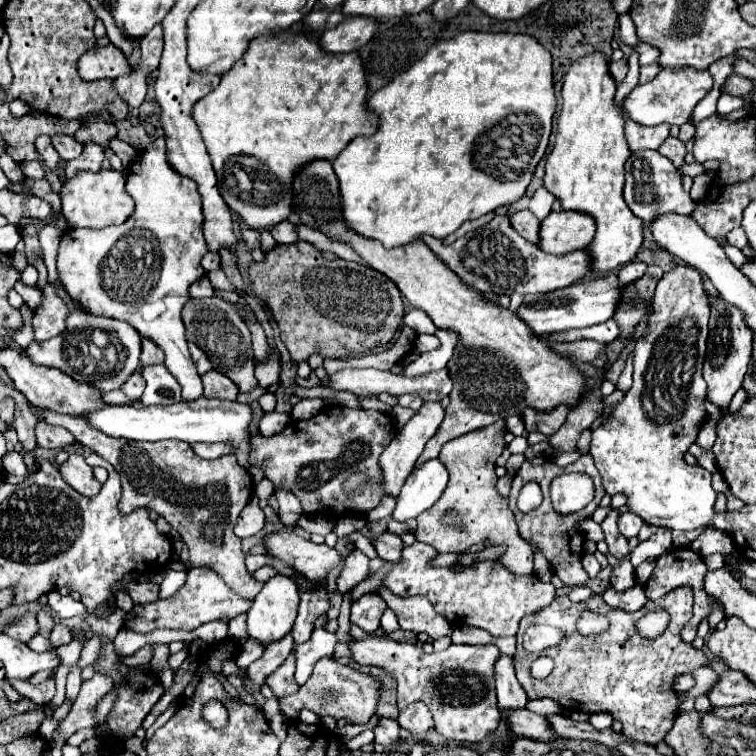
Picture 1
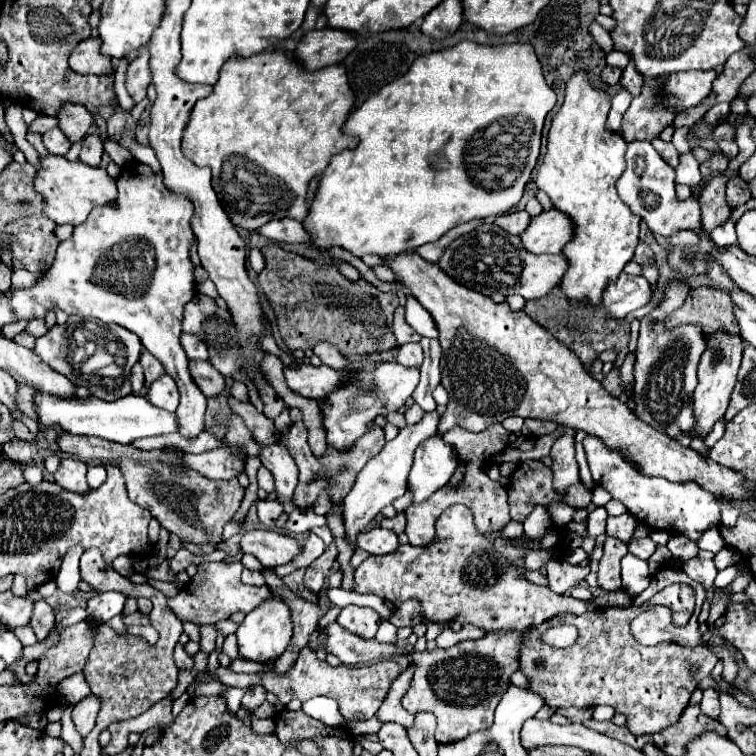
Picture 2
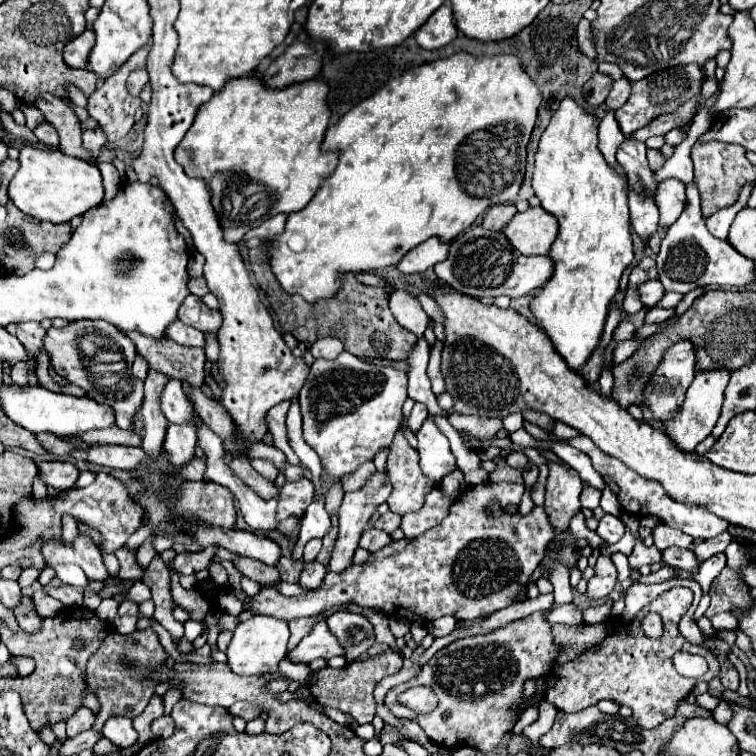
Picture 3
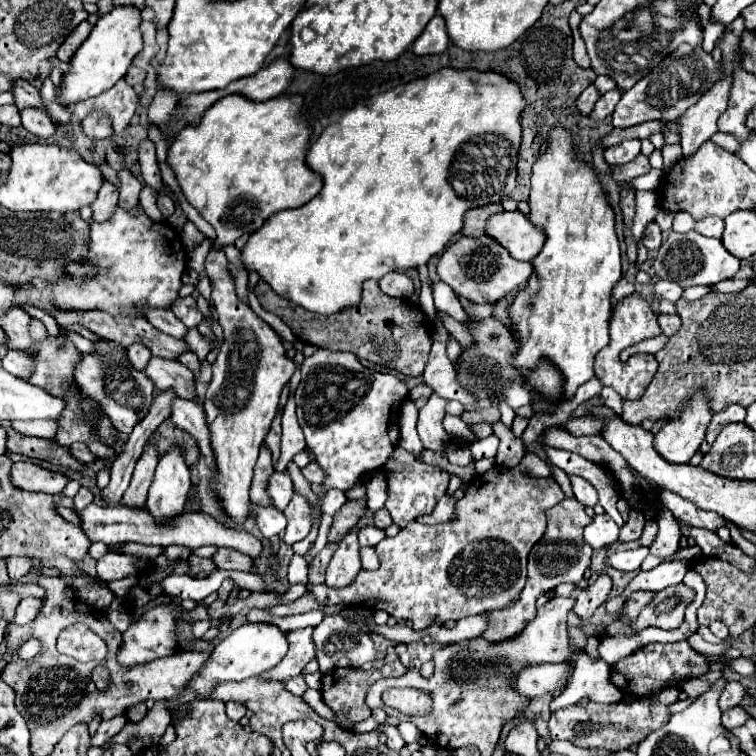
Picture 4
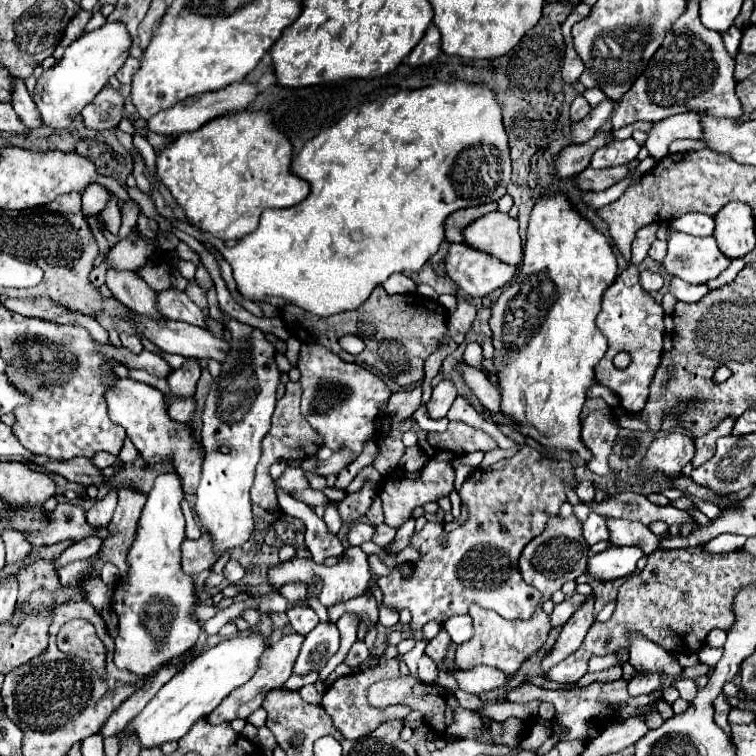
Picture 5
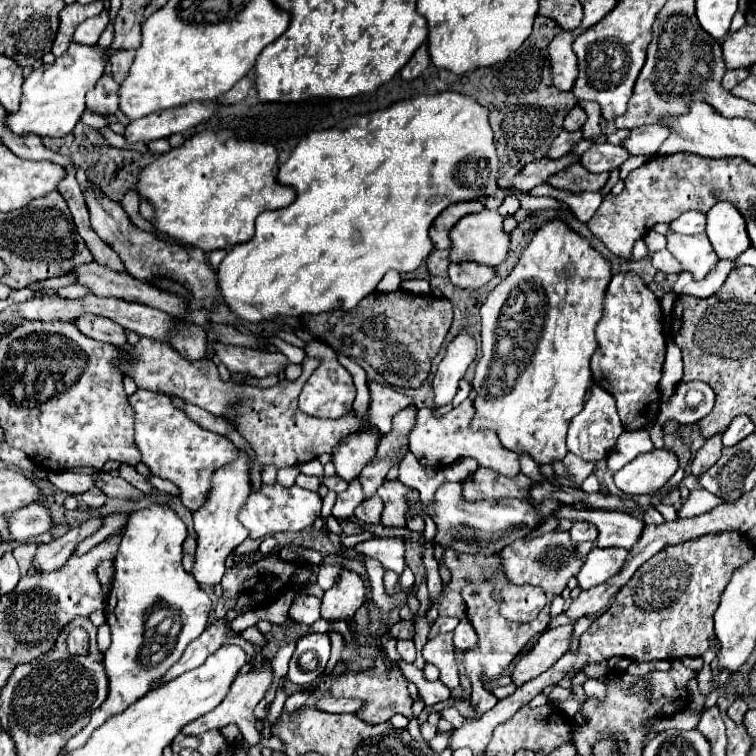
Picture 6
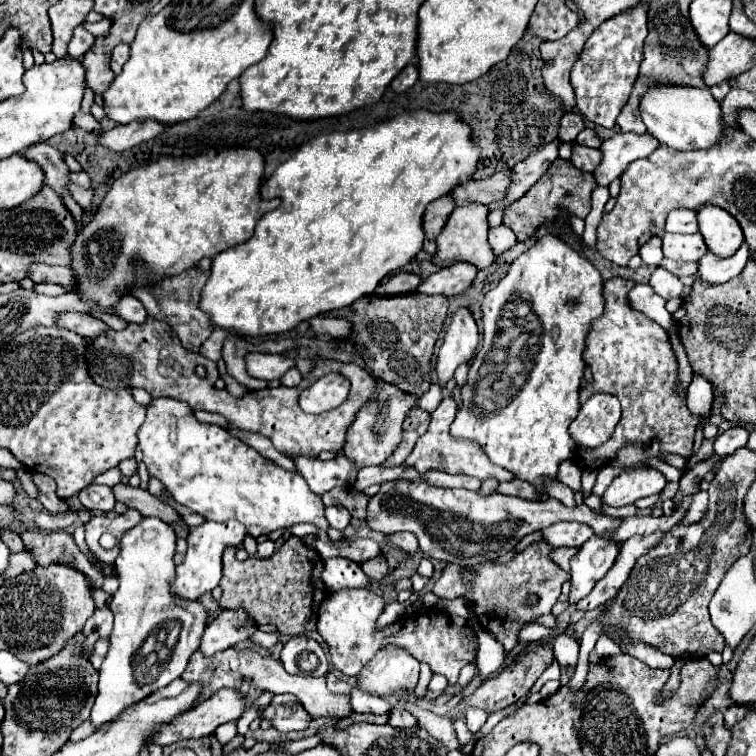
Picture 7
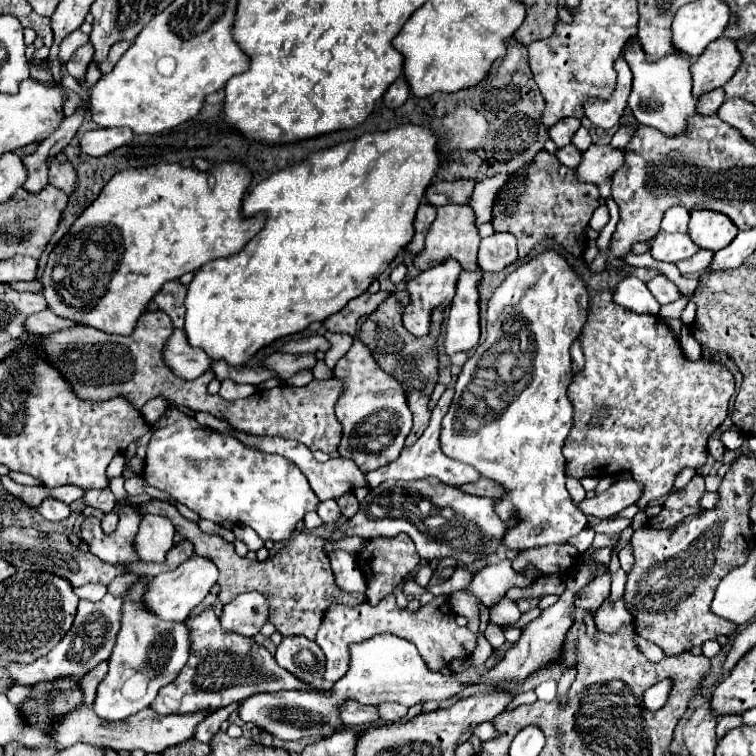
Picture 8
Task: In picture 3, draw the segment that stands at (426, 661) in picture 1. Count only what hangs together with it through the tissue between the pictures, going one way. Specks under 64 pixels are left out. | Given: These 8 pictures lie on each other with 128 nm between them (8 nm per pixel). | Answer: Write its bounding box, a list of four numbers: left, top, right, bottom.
[288,610,560,752]

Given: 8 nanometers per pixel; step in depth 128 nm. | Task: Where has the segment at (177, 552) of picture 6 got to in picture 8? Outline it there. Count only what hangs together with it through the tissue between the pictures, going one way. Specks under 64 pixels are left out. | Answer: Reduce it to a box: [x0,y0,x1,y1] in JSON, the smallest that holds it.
[94,508,188,722]

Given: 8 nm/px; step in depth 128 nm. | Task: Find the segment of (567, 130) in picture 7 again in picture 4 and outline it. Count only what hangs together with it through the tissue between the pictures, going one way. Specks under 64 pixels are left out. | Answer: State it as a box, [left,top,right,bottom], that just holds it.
[576,86,600,116]

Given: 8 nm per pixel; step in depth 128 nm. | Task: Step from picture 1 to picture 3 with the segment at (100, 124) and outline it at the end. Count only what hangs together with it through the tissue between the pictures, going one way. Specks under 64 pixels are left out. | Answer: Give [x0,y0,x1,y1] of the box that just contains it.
[34,94,98,164]

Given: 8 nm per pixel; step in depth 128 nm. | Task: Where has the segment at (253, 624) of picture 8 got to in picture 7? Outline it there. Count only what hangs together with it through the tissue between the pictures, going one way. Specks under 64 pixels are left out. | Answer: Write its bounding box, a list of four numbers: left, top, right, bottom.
[200,608,258,656]

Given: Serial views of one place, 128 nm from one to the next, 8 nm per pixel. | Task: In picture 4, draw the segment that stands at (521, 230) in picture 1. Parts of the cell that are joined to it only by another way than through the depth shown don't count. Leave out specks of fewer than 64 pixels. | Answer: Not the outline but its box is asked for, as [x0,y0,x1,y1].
[460,204,504,236]

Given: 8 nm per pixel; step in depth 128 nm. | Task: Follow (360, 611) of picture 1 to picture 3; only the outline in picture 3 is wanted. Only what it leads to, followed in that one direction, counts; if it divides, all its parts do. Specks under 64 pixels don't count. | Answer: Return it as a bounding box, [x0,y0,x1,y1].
[326,612,374,662]

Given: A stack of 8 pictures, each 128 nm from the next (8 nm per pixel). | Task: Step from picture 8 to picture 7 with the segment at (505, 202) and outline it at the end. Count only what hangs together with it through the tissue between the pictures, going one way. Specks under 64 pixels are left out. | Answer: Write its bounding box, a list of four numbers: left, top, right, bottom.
[502,158,596,242]

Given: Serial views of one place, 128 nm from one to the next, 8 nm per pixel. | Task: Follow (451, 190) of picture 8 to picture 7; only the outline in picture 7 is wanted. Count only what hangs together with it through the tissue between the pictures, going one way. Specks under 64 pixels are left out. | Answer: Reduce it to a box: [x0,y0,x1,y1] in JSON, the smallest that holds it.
[450,170,510,206]

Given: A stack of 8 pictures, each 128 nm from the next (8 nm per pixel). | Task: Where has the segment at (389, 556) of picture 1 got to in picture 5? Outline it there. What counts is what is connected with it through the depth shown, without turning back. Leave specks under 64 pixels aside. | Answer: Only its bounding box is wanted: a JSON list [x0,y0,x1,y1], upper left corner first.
[348,522,374,546]

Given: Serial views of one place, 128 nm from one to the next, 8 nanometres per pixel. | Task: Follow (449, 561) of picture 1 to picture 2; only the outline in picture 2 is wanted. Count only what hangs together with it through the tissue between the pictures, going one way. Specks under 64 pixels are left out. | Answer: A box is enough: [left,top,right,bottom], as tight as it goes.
[501,521,524,538]

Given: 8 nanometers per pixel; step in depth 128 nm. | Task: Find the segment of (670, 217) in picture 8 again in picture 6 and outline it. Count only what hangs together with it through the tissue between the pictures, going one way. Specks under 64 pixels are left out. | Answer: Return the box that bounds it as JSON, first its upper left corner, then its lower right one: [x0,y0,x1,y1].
[670,210,704,234]

